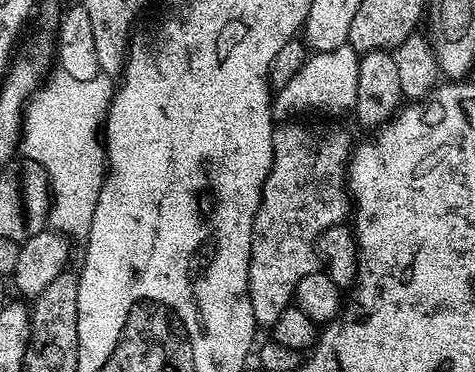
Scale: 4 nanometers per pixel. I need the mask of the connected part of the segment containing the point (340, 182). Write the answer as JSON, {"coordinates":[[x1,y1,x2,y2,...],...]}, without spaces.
{"coordinates":[[289,120,283,124,277,125,272,132,272,167,268,173,268,179,262,191,262,200,258,212,254,216,254,224,252,225,252,247,250,248,250,266,248,268,248,296,250,304,253,308,254,320,257,327,270,328,274,324,274,320,278,320,278,316,293,301,296,285,298,280,302,280,306,276,317,273,318,255,314,249,314,243,319,238,320,233,331,226,339,226,345,221,344,217,350,214,350,195,348,193,348,160,352,156,354,149,354,141,340,126,323,126,323,121,316,120,313,126,307,126,304,120]]}

